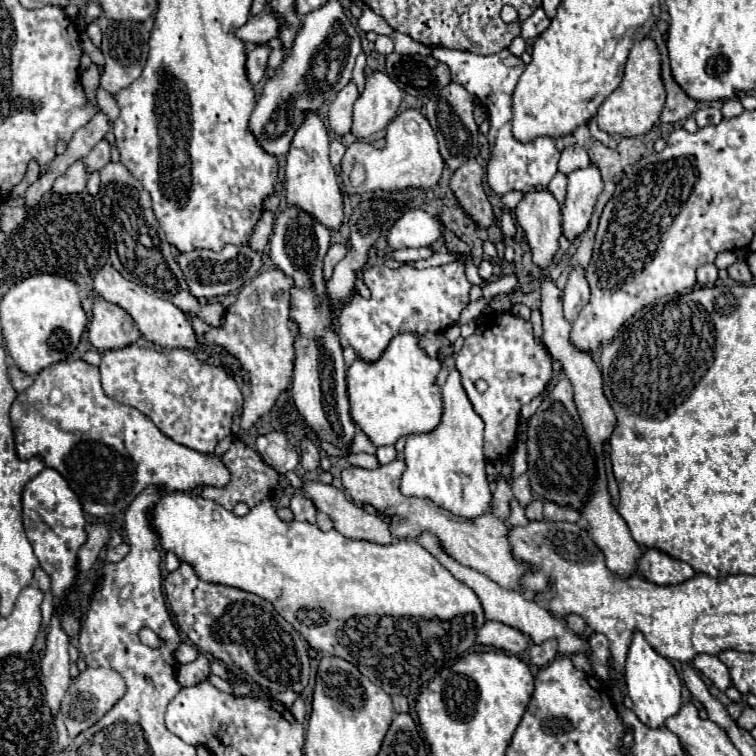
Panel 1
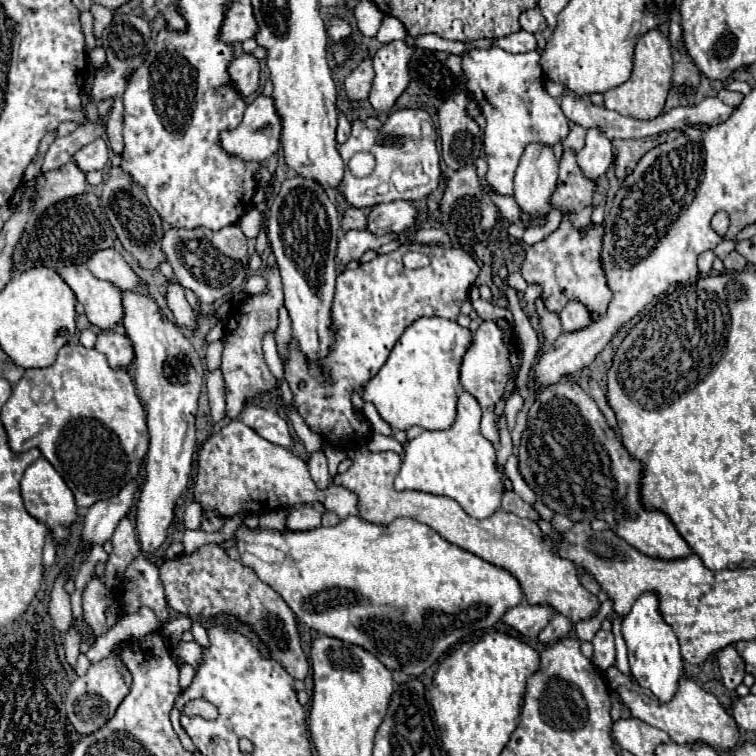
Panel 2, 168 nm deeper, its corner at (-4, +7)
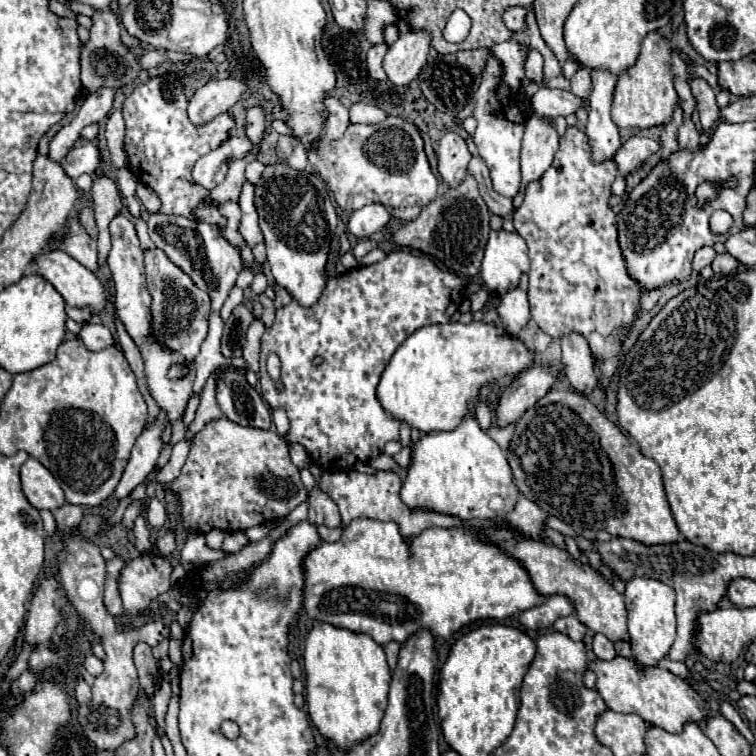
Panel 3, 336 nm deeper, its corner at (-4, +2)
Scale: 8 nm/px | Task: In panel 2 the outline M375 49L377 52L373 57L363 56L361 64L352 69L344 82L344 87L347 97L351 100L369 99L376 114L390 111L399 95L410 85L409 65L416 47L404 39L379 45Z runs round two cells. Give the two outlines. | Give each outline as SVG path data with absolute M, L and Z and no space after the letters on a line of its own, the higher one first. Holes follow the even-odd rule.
M406 39L377 46L373 55L375 79L369 93L375 114L390 111L399 95L410 85L409 65L416 47Z
M363 56L361 64L352 69L347 76L344 87L347 97L351 100L369 99L369 93L375 79L372 57Z

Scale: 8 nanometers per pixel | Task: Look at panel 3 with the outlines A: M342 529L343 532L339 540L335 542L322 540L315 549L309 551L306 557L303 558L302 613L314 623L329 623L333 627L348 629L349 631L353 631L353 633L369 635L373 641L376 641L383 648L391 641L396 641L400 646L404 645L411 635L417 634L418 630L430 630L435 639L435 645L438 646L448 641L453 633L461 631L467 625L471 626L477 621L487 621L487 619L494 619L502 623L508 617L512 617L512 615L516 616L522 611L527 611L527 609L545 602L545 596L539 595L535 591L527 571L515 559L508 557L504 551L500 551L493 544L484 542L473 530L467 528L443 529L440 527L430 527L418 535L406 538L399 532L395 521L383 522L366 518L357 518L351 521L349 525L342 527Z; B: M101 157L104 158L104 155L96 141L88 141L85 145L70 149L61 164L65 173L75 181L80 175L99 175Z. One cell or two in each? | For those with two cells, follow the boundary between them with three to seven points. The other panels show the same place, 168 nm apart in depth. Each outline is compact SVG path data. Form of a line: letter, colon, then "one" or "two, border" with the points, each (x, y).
A: one
B: one

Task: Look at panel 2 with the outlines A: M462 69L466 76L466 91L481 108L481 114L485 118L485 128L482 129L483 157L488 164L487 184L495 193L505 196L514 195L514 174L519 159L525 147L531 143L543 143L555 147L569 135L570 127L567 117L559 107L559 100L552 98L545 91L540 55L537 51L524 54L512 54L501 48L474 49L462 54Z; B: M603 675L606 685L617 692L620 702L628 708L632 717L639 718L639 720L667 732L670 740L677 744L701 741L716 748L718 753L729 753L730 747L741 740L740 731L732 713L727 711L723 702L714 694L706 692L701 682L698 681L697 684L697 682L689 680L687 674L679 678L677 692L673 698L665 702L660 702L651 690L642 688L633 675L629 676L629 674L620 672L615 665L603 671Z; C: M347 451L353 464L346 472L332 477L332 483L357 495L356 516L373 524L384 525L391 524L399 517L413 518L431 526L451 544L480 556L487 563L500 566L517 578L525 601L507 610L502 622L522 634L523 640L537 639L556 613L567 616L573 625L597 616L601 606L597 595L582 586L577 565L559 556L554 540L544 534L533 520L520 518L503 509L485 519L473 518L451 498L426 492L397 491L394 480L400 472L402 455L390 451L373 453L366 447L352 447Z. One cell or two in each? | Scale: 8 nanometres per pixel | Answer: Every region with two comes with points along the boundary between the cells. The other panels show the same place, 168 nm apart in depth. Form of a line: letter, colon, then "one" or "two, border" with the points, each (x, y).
A: one
B: one
C: two, border (524, 601), (529, 603), (547, 603), (556, 612)

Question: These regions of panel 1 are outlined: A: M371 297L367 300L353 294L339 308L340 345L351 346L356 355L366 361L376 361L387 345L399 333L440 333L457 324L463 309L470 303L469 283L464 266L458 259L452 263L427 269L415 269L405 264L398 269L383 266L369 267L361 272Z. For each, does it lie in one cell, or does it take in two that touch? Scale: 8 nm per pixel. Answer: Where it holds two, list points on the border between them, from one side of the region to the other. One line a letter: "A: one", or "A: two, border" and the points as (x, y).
A: one

